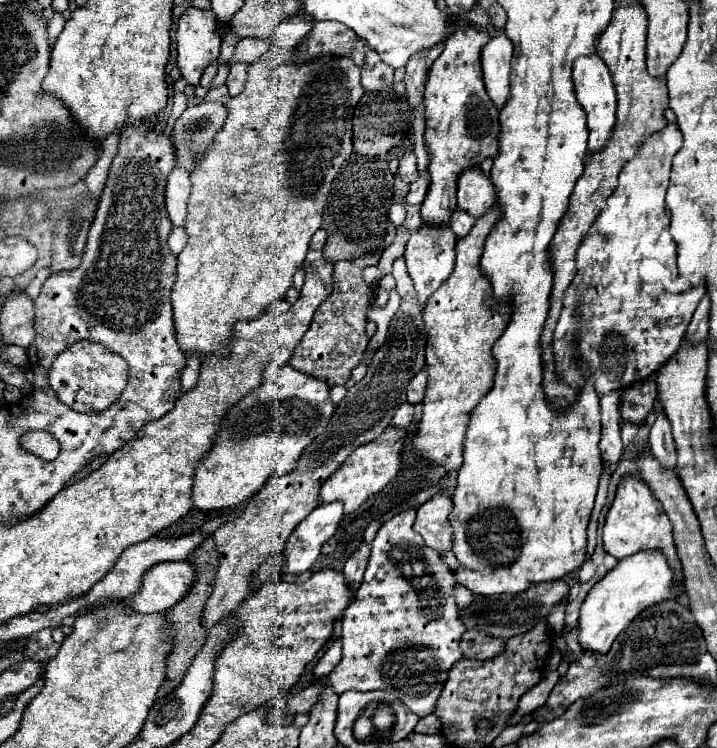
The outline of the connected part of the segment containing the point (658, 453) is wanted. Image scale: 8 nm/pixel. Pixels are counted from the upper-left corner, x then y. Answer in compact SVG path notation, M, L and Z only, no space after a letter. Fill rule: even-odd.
M656 404L656 410L658 410L658 420L654 422L654 426L650 430L650 440L648 440L650 452L664 468L672 470L672 468L676 468L676 446L672 440L668 420L664 418L664 414L660 410L660 404Z

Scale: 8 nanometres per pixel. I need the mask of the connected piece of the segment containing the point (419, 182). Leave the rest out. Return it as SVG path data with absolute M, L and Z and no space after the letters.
M428 174L418 176L418 178L410 184L410 192L408 192L408 196L404 198L404 202L406 202L406 204L422 204L426 190L428 190Z

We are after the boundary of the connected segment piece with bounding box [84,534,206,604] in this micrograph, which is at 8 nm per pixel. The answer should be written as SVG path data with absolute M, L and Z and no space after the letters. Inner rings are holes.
M190 534L190 536L176 538L176 540L148 538L148 540L144 540L144 542L138 542L138 544L134 544L134 546L128 546L128 548L122 552L122 556L118 558L116 566L102 578L102 582L98 582L96 586L92 586L92 590L84 596L84 600L88 600L88 604L94 604L94 602L104 602L106 598L110 598L110 600L122 600L122 598L132 596L132 592L140 588L142 574L144 574L146 568L154 566L156 562L186 560L188 554L194 550L194 546L200 544L200 540L202 540L204 536L206 536L206 534Z

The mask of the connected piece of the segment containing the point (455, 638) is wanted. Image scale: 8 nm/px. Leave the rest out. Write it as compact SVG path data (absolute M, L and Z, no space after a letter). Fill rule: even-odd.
M410 508L380 526L372 542L364 580L342 616L342 660L328 678L318 680L316 686L328 682L338 694L346 690L388 690L404 700L408 710L424 718L432 712L432 706L444 688L448 670L462 658L458 642L464 634L464 626L458 622L460 612L452 598L456 578L452 570L440 562L440 554L428 550L424 540L412 530L414 518L416 510Z

